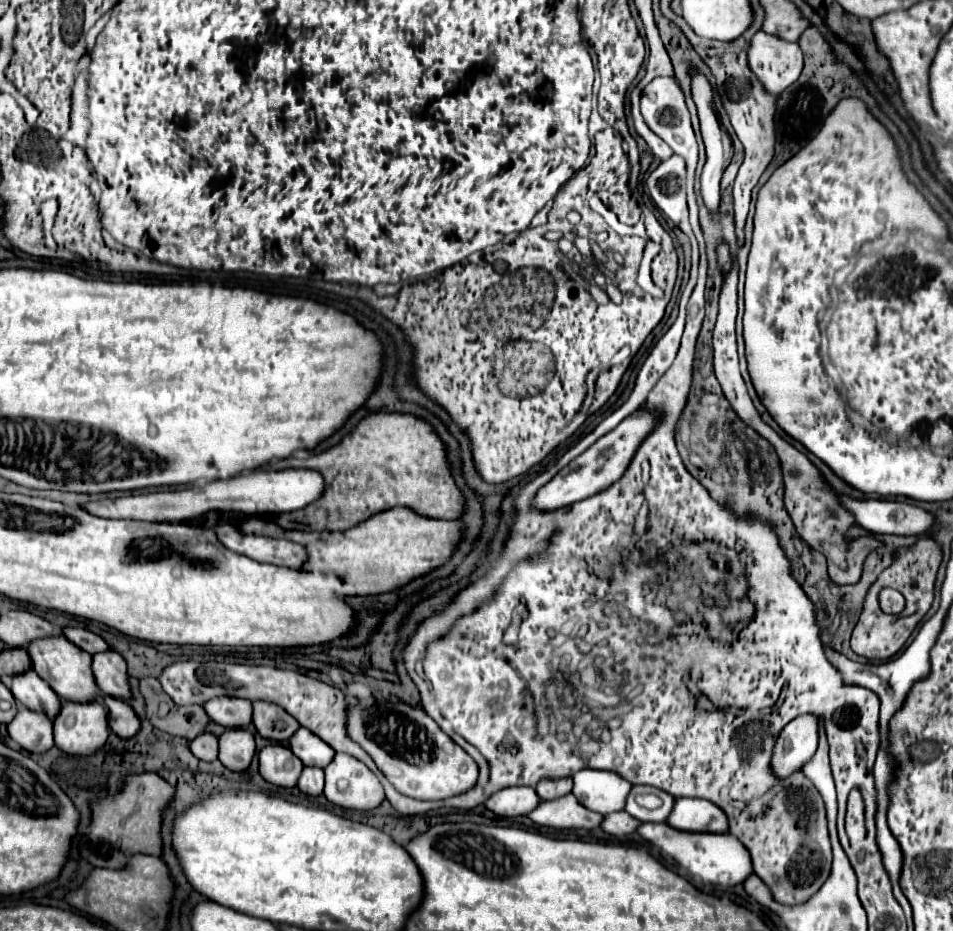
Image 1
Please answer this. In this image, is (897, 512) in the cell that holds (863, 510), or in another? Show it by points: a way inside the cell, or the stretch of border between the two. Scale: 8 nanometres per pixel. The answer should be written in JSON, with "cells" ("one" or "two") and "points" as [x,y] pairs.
{"cells":"one","points":[[880,508]]}

